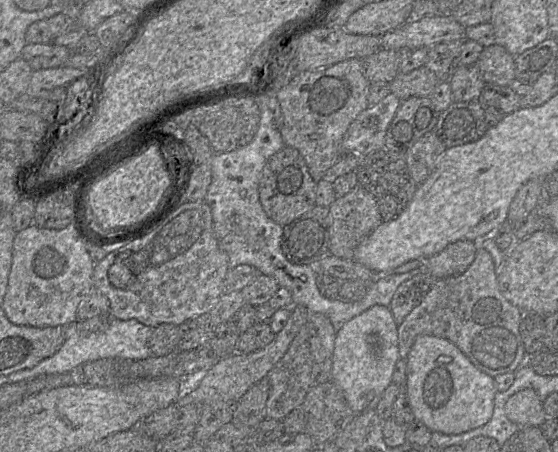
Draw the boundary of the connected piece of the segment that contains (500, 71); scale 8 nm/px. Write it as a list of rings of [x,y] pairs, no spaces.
[[[496,43],[484,47],[476,65],[486,84],[510,87],[516,78],[515,56]]]

